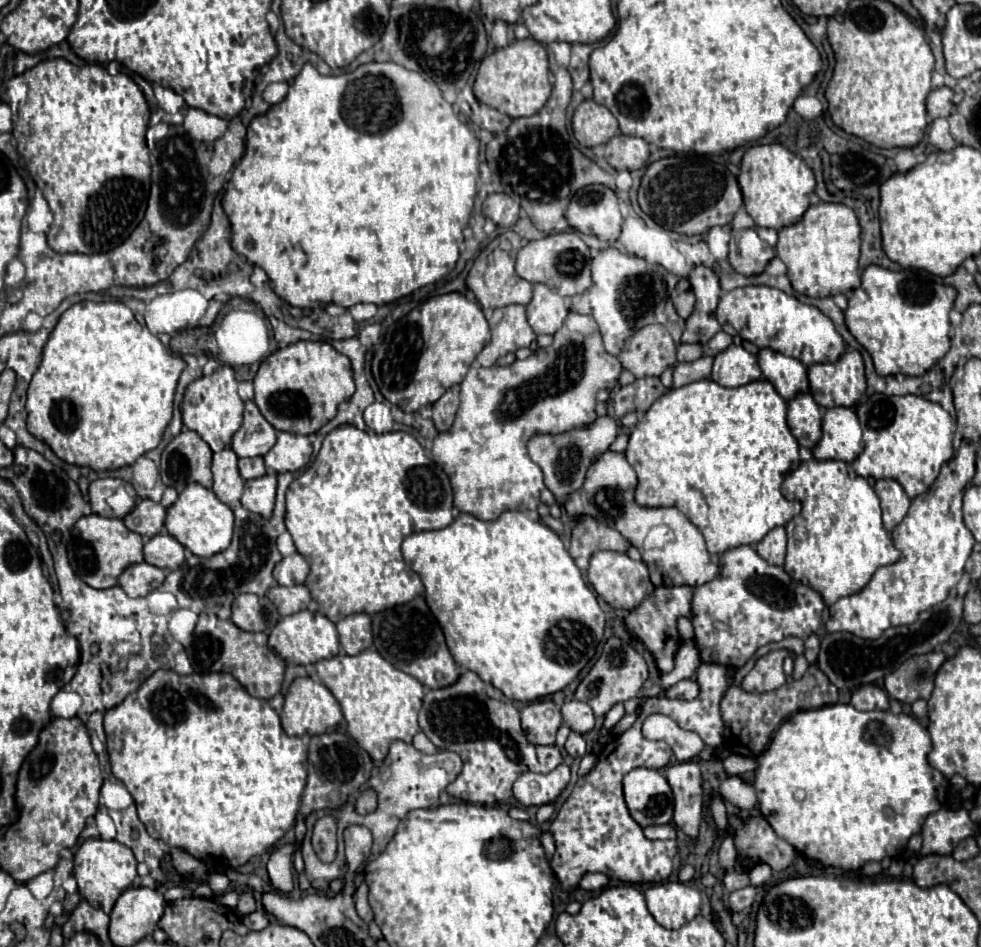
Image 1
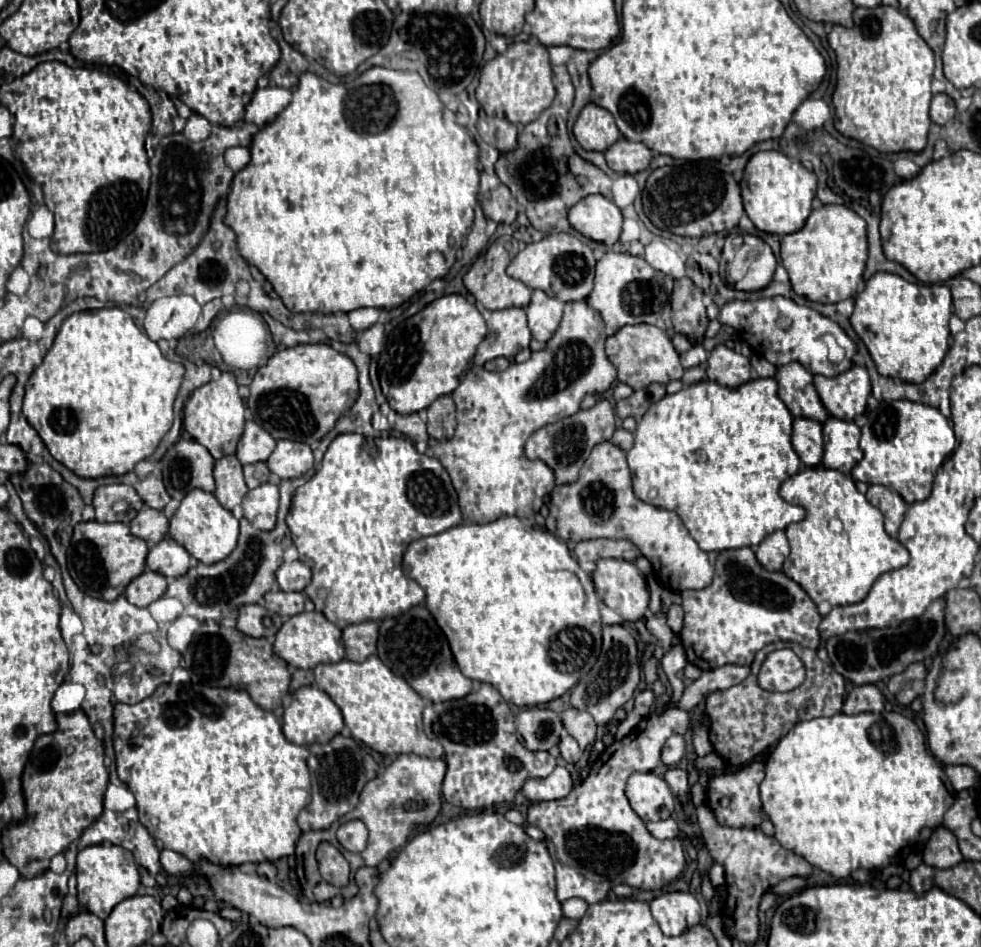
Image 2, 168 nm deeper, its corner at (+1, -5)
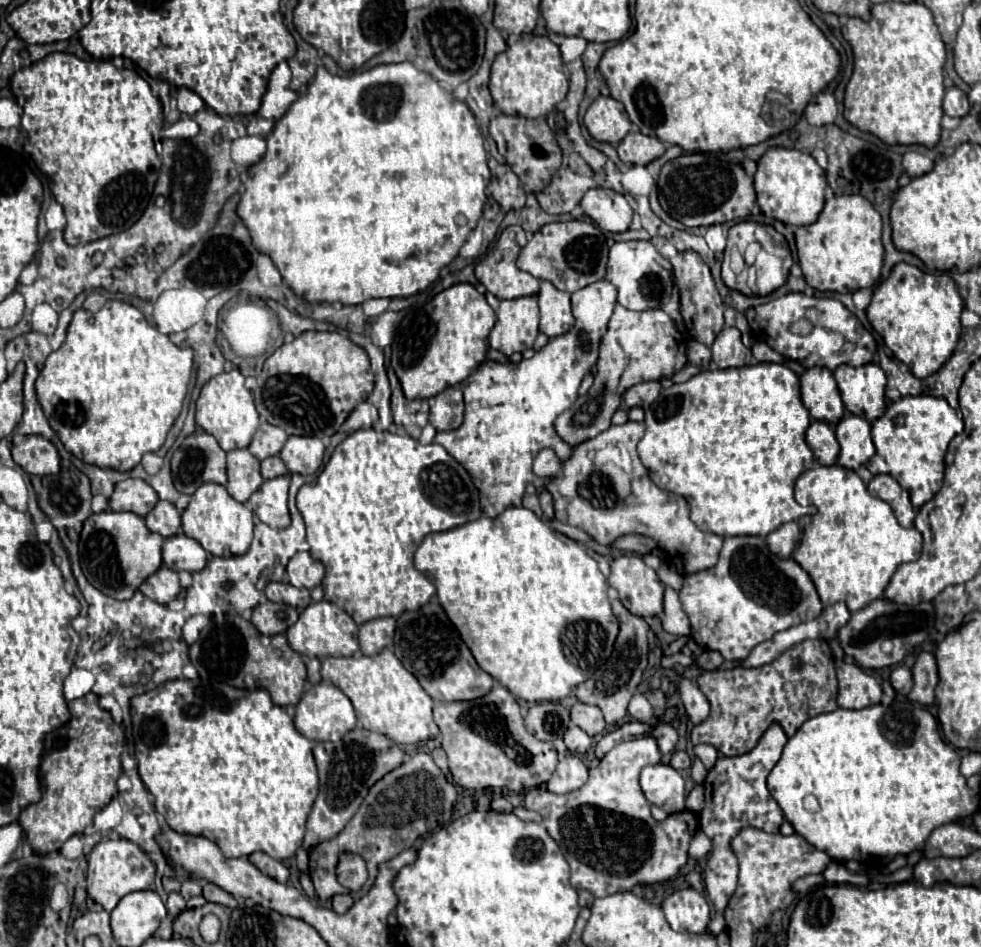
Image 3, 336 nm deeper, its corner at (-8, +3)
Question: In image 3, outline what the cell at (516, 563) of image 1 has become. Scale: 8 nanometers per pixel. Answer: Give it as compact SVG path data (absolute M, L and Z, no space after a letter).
M508 507L502 515L490 519L490 517L480 517L476 521L470 521L466 525L442 531L442 533L430 533L428 537L424 537L424 541L420 543L420 547L416 549L414 555L414 565L420 573L424 573L436 587L440 605L444 607L448 619L454 623L454 627L460 631L464 643L468 647L472 647L472 655L476 659L476 663L490 673L494 679L498 679L512 695L526 699L526 701L560 701L564 697L568 697L572 693L572 689L580 683L584 683L586 679L590 679L596 669L600 669L606 659L610 657L612 649L614 649L614 641L618 635L618 619L614 617L612 609L610 609L610 601L608 601L608 583L606 577L602 575L602 571L598 569L598 563L588 555L588 551L574 539L552 531L552 527L548 523L544 523L542 519L538 519L530 509L526 507Z

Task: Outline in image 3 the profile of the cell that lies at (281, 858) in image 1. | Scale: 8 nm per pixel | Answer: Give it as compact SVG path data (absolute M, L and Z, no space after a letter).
M258 851L258 853L252 853L252 855L250 855L250 863L252 863L254 867L258 867L264 875L272 877L272 879L278 881L278 883L286 883L288 877L290 877L288 869L286 869L280 861L268 857L266 853L260 853L260 851Z

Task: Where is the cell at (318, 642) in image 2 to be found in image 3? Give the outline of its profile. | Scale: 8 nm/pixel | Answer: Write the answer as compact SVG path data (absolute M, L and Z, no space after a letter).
M330 601L310 603L300 613L300 619L286 631L286 637L292 649L306 657L322 659L328 655L354 655L358 651L358 625L346 611Z

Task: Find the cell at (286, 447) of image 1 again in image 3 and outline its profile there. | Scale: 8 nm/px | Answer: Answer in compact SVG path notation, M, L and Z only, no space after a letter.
M288 437L282 447L282 461L290 473L312 475L324 459L324 443L318 437Z

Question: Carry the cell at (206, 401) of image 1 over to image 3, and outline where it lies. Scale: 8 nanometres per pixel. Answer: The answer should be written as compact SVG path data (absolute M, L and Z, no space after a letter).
M234 367L228 373L220 373L212 377L200 391L200 397L196 401L196 423L210 435L220 441L220 447L224 451L248 447L260 421L258 411L254 407L252 393L244 387L244 375Z

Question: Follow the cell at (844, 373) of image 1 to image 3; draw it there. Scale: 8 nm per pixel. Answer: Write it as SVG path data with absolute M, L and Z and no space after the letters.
M868 363L862 367L840 365L834 371L834 379L838 383L844 407L868 421L874 421L886 411L886 375L876 363Z

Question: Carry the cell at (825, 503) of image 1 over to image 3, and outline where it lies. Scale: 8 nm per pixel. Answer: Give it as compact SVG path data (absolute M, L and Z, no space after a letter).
M830 465L804 471L796 481L796 501L818 509L816 515L798 519L802 541L792 559L812 577L824 605L844 601L850 611L864 609L884 595L898 565L916 561L922 553L922 535L914 527L900 527L890 505L872 497L850 469Z

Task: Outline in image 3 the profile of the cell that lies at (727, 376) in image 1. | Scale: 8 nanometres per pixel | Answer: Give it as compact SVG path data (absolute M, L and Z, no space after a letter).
M724 327L712 345L712 359L720 369L744 367L750 363L750 349L744 347L736 327Z

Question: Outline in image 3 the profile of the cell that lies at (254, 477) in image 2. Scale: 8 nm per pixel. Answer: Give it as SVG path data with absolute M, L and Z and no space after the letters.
M278 455L276 457L266 457L262 461L262 477L264 479L274 479L274 477L280 477L280 475L286 475L284 461Z

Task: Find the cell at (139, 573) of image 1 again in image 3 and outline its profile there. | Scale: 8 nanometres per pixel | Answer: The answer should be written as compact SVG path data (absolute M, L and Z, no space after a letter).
M164 565L140 585L140 591L160 605L168 605L172 599L176 599L180 589L182 587L178 583L178 573Z

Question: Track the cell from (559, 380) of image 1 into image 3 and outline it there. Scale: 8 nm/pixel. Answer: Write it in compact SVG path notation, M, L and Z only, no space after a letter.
M606 279L574 291L572 313L576 323L568 333L552 337L532 359L522 359L520 363L502 365L486 359L460 383L466 403L464 423L454 431L436 433L434 443L442 445L456 461L460 461L460 465L464 465L464 469L468 469L474 485L480 489L484 515L496 517L508 507L520 507L528 483L534 483L538 489L548 483L532 473L532 461L538 451L550 447L562 461L570 457L572 447L558 437L554 421L572 407L578 399L582 377L596 365L600 337L608 327L614 305L616 287Z

